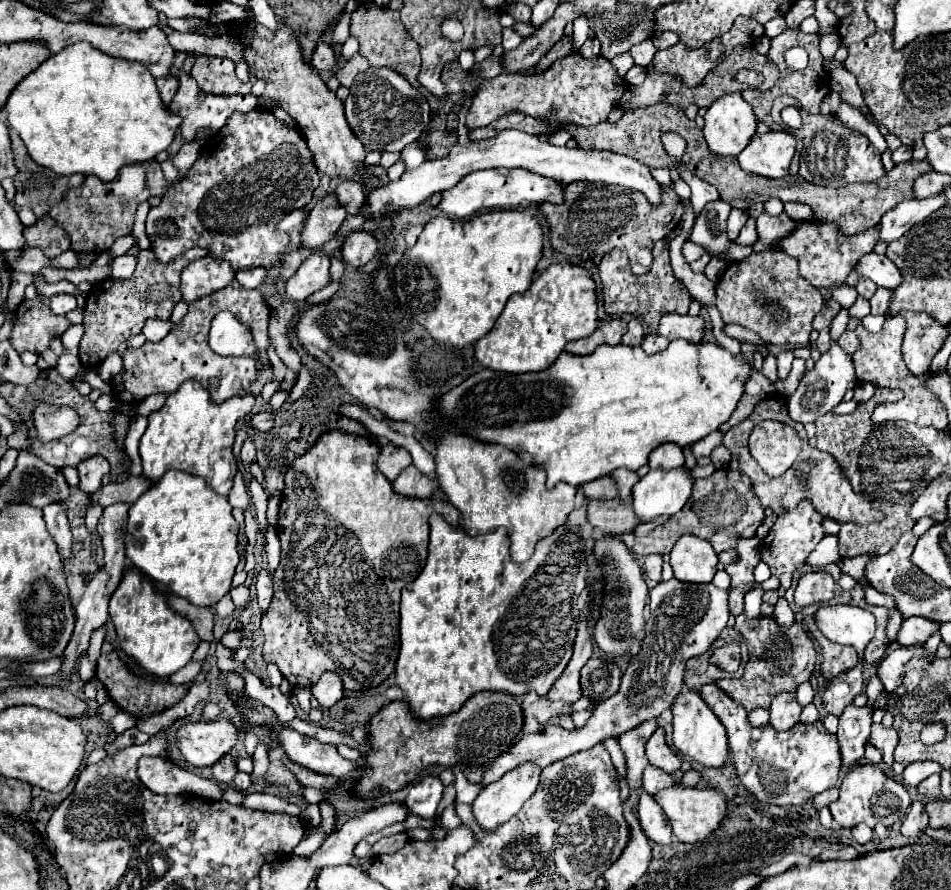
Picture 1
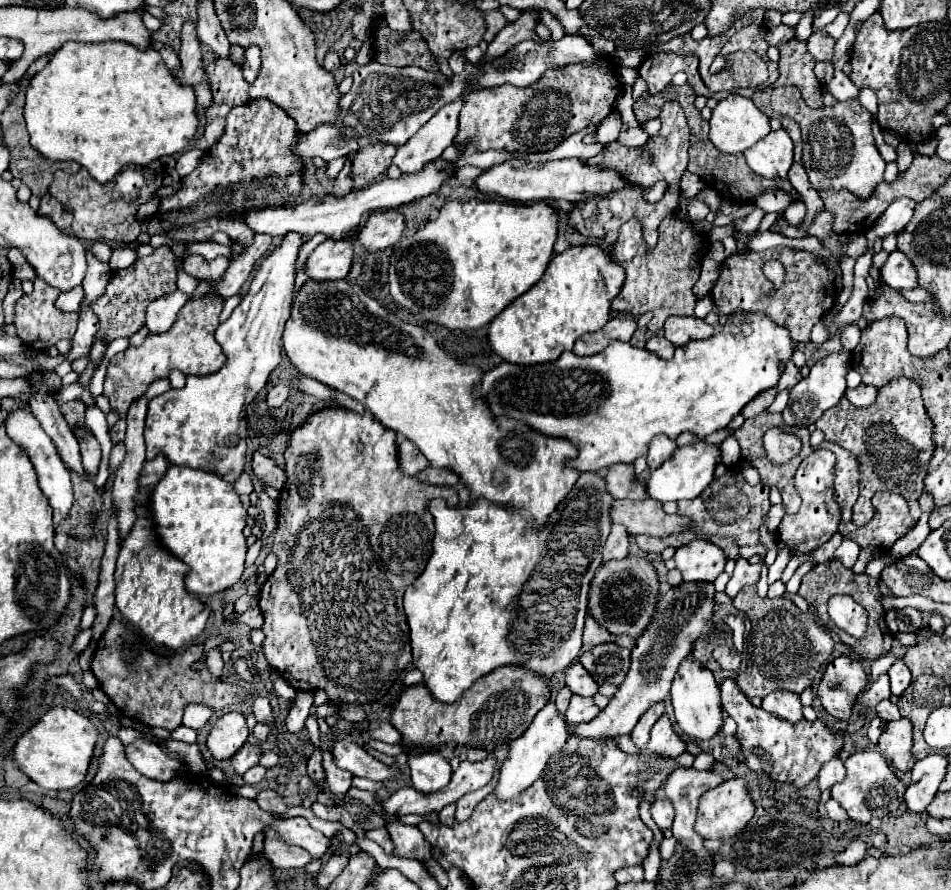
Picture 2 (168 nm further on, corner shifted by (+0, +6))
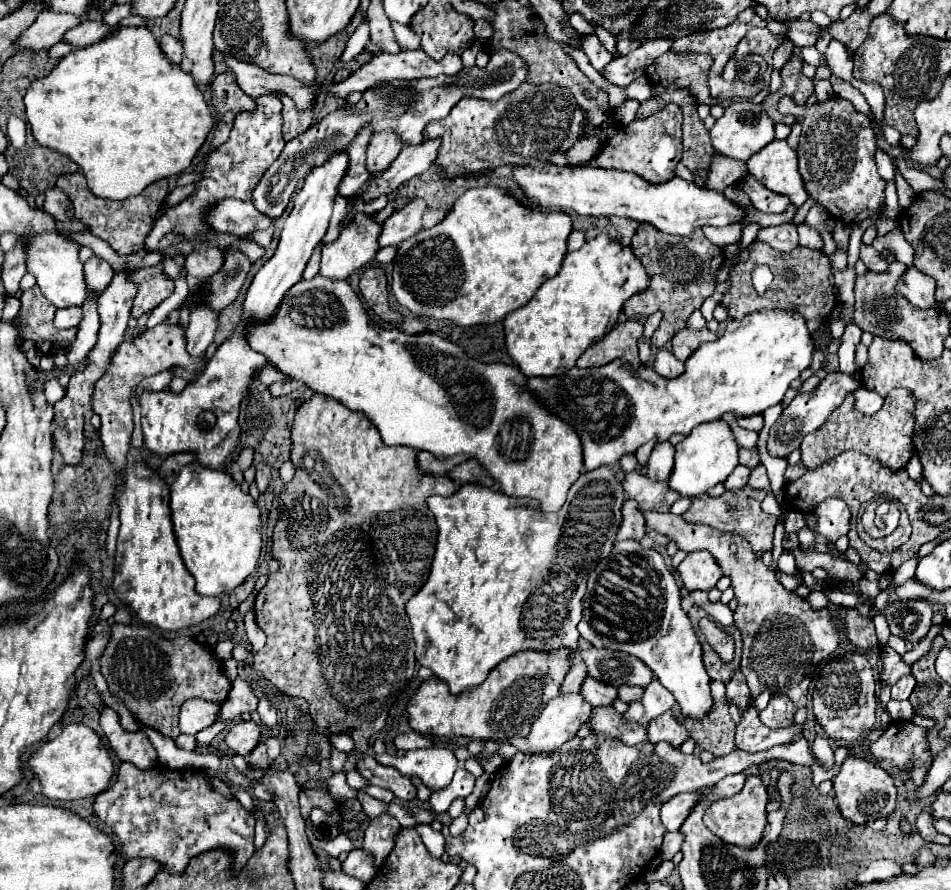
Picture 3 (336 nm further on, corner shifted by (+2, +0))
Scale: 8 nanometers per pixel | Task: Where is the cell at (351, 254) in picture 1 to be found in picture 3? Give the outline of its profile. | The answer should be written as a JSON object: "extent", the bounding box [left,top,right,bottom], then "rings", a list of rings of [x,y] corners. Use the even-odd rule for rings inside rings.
{"extent":[378,198,426,246],"rings":[[[420,198],[406,204],[400,210],[394,210],[392,216],[386,218],[386,222],[382,224],[378,244],[380,246],[398,246],[400,242],[414,236],[422,226],[424,210],[426,210],[426,206],[424,206],[424,202]]]}

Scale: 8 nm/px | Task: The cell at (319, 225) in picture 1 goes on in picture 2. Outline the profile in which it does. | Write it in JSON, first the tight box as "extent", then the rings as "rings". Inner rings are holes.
{"extent":[334,154,354,196],"rings":[[[348,154],[346,164],[334,182],[334,196],[346,196],[352,192],[352,188],[354,188],[354,184],[352,184],[352,154]]]}

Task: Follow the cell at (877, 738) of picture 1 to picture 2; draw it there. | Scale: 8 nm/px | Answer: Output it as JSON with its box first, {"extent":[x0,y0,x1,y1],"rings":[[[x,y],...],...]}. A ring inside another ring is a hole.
{"extent":[878,718,916,772],"rings":[[[908,718],[888,722],[880,734],[878,750],[894,764],[894,768],[900,772],[910,772],[916,762],[912,754],[912,722]]]}

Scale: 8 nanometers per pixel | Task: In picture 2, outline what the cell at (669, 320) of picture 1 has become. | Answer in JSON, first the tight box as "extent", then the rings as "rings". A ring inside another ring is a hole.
{"extent":[664,316,714,346],"rings":[[[674,316],[674,318],[668,318],[664,324],[664,336],[674,346],[684,346],[686,342],[698,340],[698,338],[710,338],[712,334],[714,334],[714,328],[694,316],[686,316],[686,318]]]}

